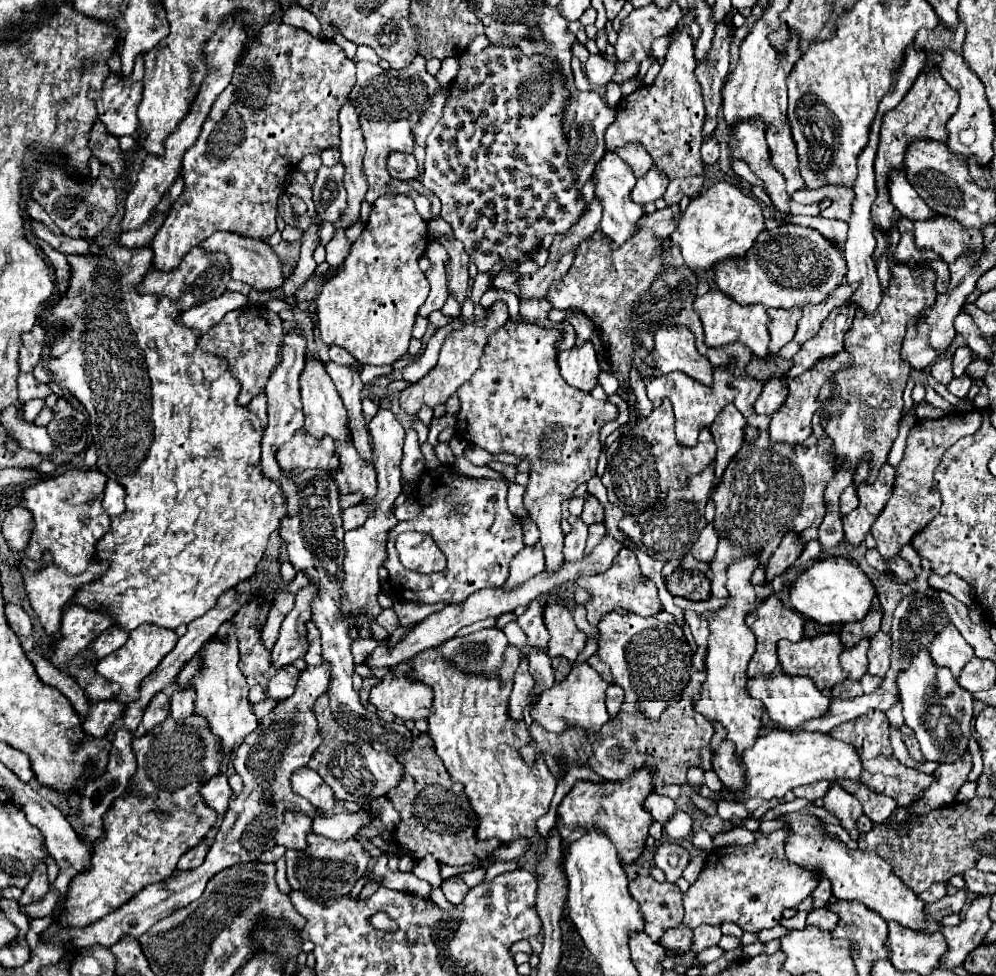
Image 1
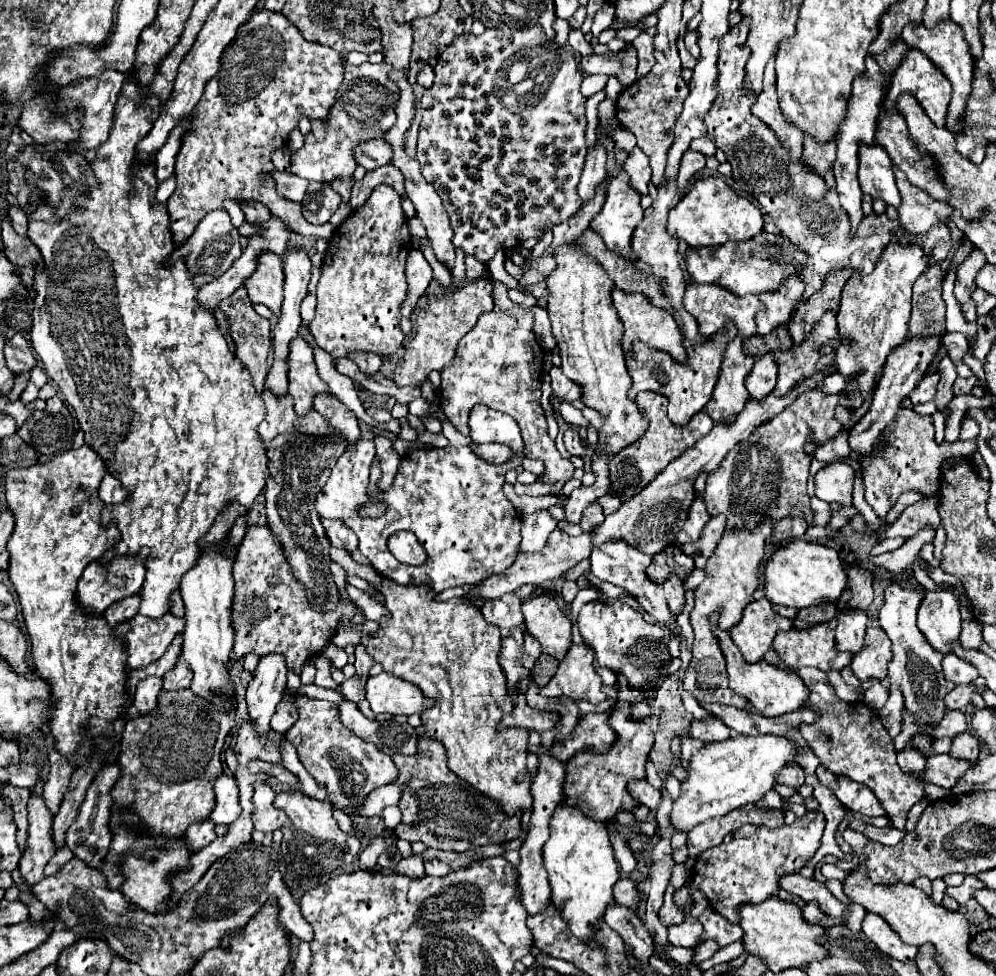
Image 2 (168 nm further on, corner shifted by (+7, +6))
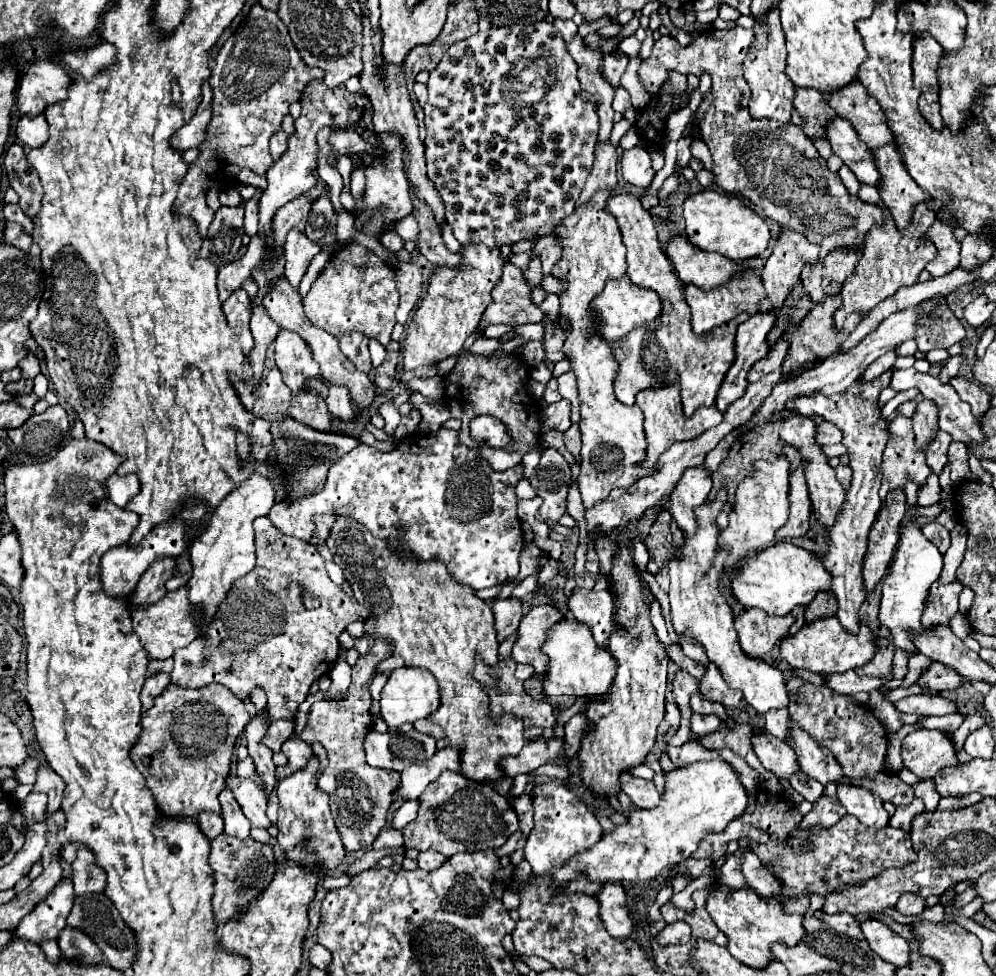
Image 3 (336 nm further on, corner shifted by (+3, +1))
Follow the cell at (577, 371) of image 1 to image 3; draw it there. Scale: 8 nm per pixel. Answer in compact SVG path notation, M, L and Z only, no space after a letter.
M560 400L556 404L550 404L542 410L542 426L540 432L548 428L558 428L566 432L570 428L570 400Z

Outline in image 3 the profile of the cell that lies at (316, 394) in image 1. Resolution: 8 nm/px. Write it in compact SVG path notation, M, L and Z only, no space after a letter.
M290 330L278 332L274 358L276 366L282 372L284 384L290 386L294 396L298 396L298 392L306 386L308 380L320 378L320 368L312 360L312 350L296 332Z

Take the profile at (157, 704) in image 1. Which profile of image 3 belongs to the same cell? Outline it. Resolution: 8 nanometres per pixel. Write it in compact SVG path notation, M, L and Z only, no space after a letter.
M154 674L146 680L144 688L142 688L142 694L140 694L140 700L142 700L142 706L144 710L150 710L154 706L154 698L164 692L170 684L170 676L168 674Z

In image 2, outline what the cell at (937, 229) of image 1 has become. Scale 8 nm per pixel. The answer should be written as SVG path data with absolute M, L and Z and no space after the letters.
M894 169L894 173L902 197L902 203L896 209L902 229L910 233L926 233L932 225L942 219L946 221L952 215L954 209L946 201L936 201L926 191L910 185L910 181L898 169Z

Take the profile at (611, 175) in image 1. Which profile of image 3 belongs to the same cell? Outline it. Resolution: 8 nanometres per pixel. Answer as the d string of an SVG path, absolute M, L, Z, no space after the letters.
M628 192L616 194L608 200L604 210L610 212L620 226L626 246L626 264L628 264L626 274L630 282L642 288L656 290L664 306L664 316L660 316L656 322L640 326L640 330L634 330L634 334L628 334L628 338L620 338L620 342L612 344L614 358L620 364L618 378L614 382L614 394L622 404L632 406L634 396L640 390L670 386L674 382L680 382L684 414L688 414L690 418L696 412L696 408L714 406L720 382L724 380L728 366L732 366L732 338L736 336L738 326L748 320L748 314L736 316L734 320L712 330L712 334L704 338L696 336L690 326L690 310L682 296L676 270L670 264L664 250L660 248L652 216L642 208L638 196Z

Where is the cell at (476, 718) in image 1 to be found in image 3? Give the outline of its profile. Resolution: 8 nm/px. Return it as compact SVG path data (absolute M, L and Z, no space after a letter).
M338 518L328 540L328 548L334 554L334 562L342 568L344 576L352 584L354 596L362 606L368 606L370 618L364 622L366 634L372 638L392 640L392 652L402 656L404 666L418 666L430 670L440 684L440 706L428 716L428 720L440 726L450 742L460 750L460 774L476 782L492 782L504 780L506 774L500 766L500 760L508 756L516 756L524 746L524 724L520 718L512 718L504 714L500 722L492 722L488 714L488 694L482 690L480 682L474 680L472 670L476 658L484 660L488 666L498 666L498 640L494 628L494 614L490 606L474 596L470 586L460 586L442 566L442 562L416 562L414 558L396 558L396 554L388 552L384 542L376 542L362 526L356 526L350 518Z

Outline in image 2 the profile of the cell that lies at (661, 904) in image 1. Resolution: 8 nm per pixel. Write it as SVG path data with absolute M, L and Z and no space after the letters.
M628 877L618 879L618 883L614 885L614 899L620 905L636 909L636 903L640 901L640 893L636 891L636 883L632 879L628 879Z

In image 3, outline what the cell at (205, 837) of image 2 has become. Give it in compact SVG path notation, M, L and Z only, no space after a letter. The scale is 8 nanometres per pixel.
M204 812L196 820L198 820L198 826L200 826L200 830L204 832L204 836L208 840L214 840L218 834L224 832L222 830L224 828L224 822L222 822L222 816L220 814L208 814L208 812Z

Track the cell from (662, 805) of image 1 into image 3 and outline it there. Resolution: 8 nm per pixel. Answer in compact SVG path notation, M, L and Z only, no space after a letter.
M628 772L622 774L620 782L622 782L622 792L630 796L630 800L634 802L636 808L650 810L650 808L654 808L660 802L660 794L656 792L654 782L636 778L636 776L628 774Z

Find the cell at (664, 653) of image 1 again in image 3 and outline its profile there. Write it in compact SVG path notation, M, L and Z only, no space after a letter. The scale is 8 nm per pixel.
M574 588L568 600L568 608L580 624L586 624L590 628L598 648L606 648L614 630L620 628L614 616L614 598L608 590L592 592Z

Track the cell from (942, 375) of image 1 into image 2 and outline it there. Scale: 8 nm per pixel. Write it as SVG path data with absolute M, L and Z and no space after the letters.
M928 373L920 385L916 385L916 389L910 393L912 403L928 403L934 399L936 393L936 385L938 385L938 375L936 373Z

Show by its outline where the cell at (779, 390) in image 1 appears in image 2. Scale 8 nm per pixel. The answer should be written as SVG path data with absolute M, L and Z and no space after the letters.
M766 353L764 357L760 357L754 363L748 377L744 379L750 397L760 397L760 399L766 397L776 385L776 373L778 373L778 365L774 361L774 353Z

